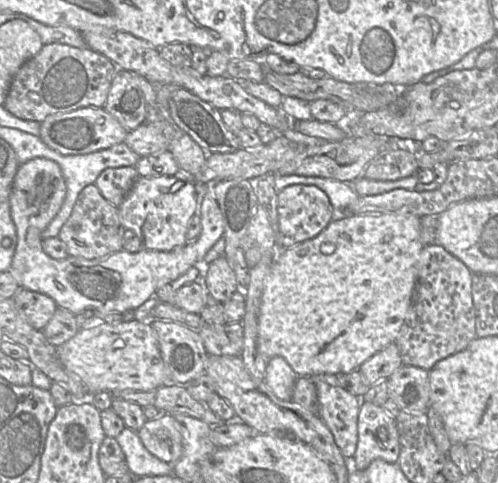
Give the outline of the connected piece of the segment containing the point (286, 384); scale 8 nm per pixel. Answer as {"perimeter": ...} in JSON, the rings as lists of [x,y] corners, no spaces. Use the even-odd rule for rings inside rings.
{"perimeter":[[[280,356],[268,359],[264,381],[280,400],[291,400],[298,375]]]}

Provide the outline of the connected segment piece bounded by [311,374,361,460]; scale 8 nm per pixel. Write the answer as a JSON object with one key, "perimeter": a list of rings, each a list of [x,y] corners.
{"perimeter":[[[320,374],[311,378],[317,389],[318,415],[333,434],[343,456],[350,460],[357,449],[361,398],[339,386],[337,375]]]}

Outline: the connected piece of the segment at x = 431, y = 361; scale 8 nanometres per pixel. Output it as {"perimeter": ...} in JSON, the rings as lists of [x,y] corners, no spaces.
{"perimeter":[[[441,245],[422,249],[411,305],[394,342],[403,365],[429,371],[440,360],[464,350],[476,338],[472,277],[468,267]]]}

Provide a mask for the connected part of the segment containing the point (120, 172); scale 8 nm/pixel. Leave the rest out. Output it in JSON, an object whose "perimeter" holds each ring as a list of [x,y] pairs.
{"perimeter":[[[134,166],[107,168],[99,174],[95,185],[108,202],[119,207],[138,178]]]}

